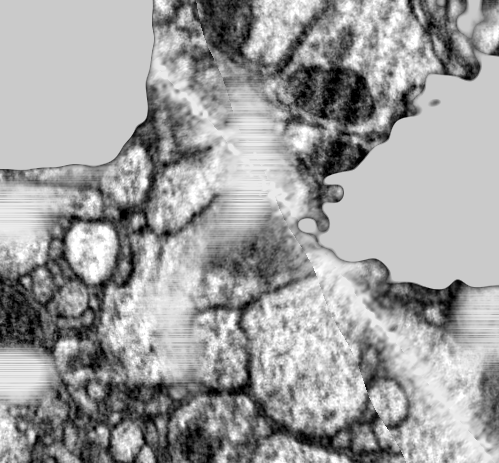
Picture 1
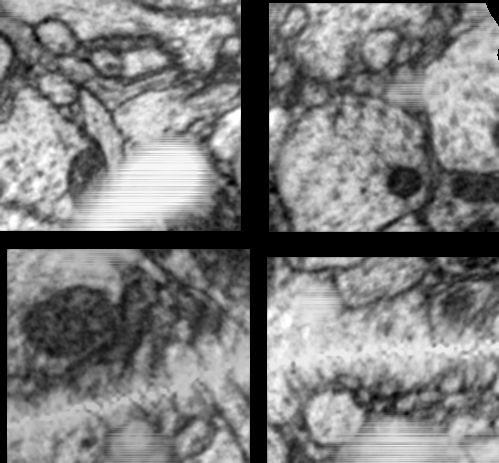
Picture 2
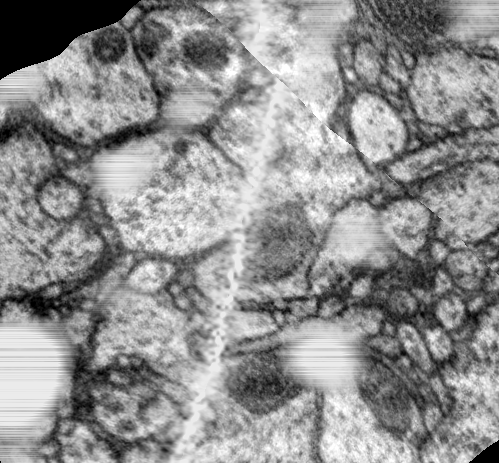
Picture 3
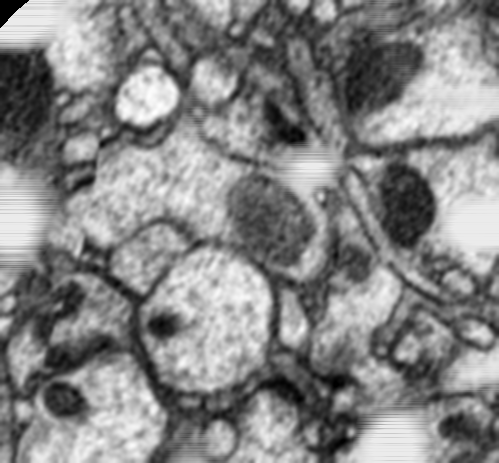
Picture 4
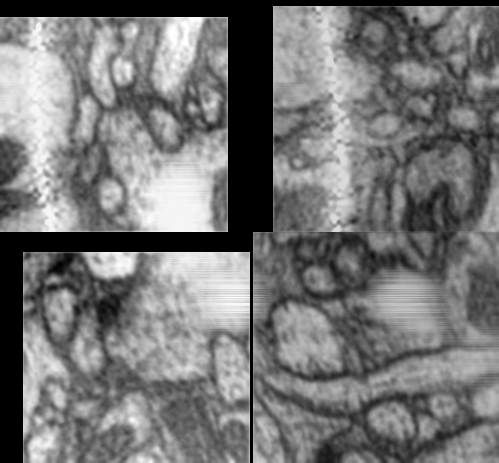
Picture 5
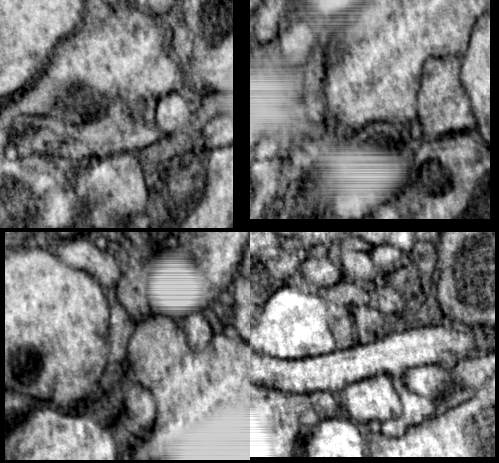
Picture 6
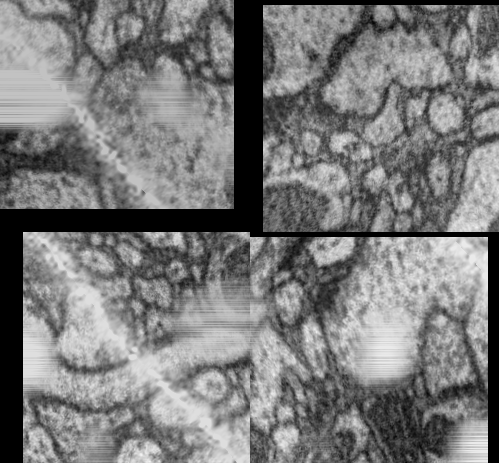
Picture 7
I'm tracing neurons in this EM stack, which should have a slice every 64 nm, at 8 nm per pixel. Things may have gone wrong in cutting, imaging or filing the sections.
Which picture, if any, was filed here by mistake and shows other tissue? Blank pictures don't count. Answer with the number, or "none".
none

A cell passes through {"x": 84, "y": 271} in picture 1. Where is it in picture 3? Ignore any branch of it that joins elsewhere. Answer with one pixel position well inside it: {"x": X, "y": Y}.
{"x": 377, "y": 132}

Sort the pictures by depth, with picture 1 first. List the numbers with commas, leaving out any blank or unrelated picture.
1, 3, 4, 2, 6, 7, 5

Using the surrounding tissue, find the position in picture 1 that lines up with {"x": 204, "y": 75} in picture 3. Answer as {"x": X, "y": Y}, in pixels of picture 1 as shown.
{"x": 211, "y": 427}

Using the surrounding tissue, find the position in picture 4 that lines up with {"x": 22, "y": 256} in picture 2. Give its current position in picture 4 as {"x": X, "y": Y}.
{"x": 449, "y": 109}

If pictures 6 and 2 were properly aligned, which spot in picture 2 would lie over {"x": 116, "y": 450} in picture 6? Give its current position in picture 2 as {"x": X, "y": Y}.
{"x": 433, "y": 54}

